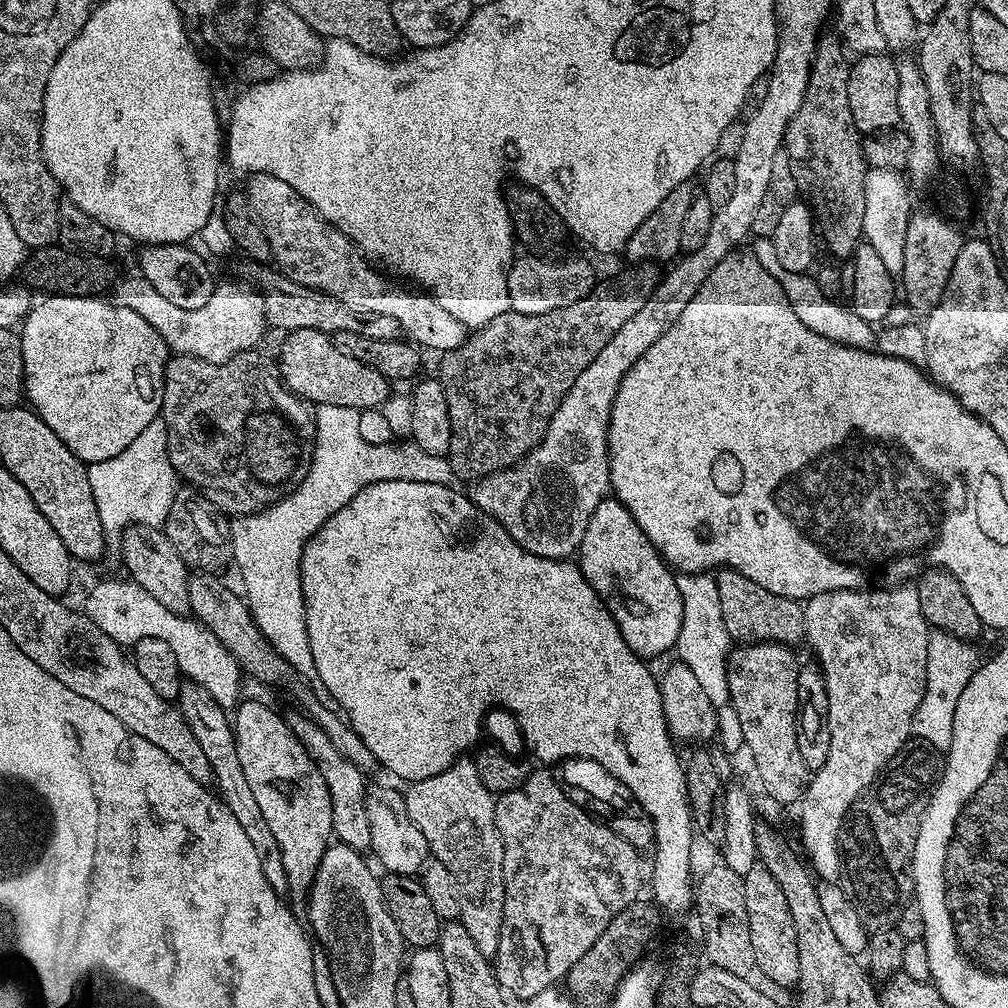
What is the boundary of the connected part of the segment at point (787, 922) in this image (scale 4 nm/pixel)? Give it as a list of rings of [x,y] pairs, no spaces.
[[[757,862],[744,876],[746,890],[746,918],[750,922],[750,946],[754,946],[754,958],[759,975],[764,975],[780,988],[795,989],[800,982],[798,970],[798,938],[794,934],[794,918],[790,918],[790,906],[782,895],[782,886],[774,882],[774,874]]]

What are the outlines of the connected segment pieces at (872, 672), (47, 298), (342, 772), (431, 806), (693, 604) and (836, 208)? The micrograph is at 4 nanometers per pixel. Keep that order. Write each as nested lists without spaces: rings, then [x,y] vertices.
[[[892,586],[884,590],[888,592],[855,588],[819,592],[804,604],[806,644],[816,651],[814,660],[820,665],[820,672],[826,682],[826,698],[830,698],[830,754],[826,754],[822,770],[811,773],[808,787],[799,801],[800,840],[804,843],[803,855],[811,871],[824,882],[841,879],[838,841],[844,827],[844,818],[862,793],[875,784],[877,776],[883,772],[889,760],[894,759],[909,743],[912,719],[926,690],[926,646],[930,625],[920,609],[917,589],[904,587],[908,586]]]
[[[48,294],[33,303],[19,325],[24,363],[24,395],[33,412],[62,438],[85,465],[114,458],[161,415],[164,406],[164,367],[170,353],[162,334],[134,310],[100,296]]]
[[[303,711],[287,713],[286,719],[294,738],[302,742],[306,754],[318,766],[318,774],[322,774],[322,782],[326,782],[326,790],[330,790],[330,806],[332,807],[332,834],[339,843],[353,848],[355,852],[367,853],[372,847],[370,842],[370,818],[366,815],[366,794],[369,785],[364,784],[366,773],[354,766],[342,754],[338,754],[334,742],[326,738],[326,734]]]
[[[458,759],[449,768],[442,770],[442,774],[434,774],[434,778],[409,783],[404,792],[404,801],[414,826],[418,826],[418,830],[422,830],[422,838],[426,838],[431,855],[438,862],[442,862],[442,866],[446,866],[450,874],[454,874],[460,907],[458,917],[460,923],[466,926],[470,938],[474,938],[474,946],[478,946],[478,950],[484,956],[495,957],[498,950],[498,938],[502,934],[504,847],[496,825],[496,802],[493,793],[488,792],[486,786],[482,786],[482,778],[478,778],[475,759]]]
[[[686,572],[676,576],[678,594],[682,594],[682,630],[678,630],[674,649],[679,663],[690,666],[698,677],[706,698],[717,710],[729,703],[728,658],[734,641],[728,636],[726,618],[722,618],[722,602],[718,602],[716,577],[702,572]]]
[[[821,35],[820,41],[816,44],[816,57],[812,59],[806,98],[802,98],[802,106],[798,106],[798,114],[790,118],[783,147],[783,151],[787,152],[790,158],[790,170],[794,170],[794,182],[798,182],[800,196],[812,210],[823,247],[825,244],[837,256],[835,259],[840,262],[855,257],[857,246],[864,240],[866,174],[869,169],[868,161],[864,159],[862,134],[854,126],[854,114],[850,114],[852,64],[847,55],[849,56],[849,53],[839,35]]]

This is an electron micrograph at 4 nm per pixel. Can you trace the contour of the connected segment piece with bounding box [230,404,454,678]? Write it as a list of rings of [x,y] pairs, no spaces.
[[[321,404],[315,409],[316,445],[312,465],[306,478],[298,487],[277,504],[271,504],[261,512],[251,512],[249,516],[238,516],[231,521],[230,539],[232,541],[232,559],[234,568],[240,571],[240,580],[244,583],[243,595],[252,609],[252,616],[264,637],[272,643],[272,648],[282,658],[286,658],[296,667],[296,671],[305,678],[316,675],[314,654],[310,654],[310,638],[306,630],[306,606],[302,594],[300,563],[308,539],[327,522],[330,516],[342,506],[346,506],[366,486],[397,480],[398,482],[434,482],[435,484],[452,484],[454,477],[447,456],[426,454],[411,442],[393,442],[375,448],[372,444],[362,442],[358,432],[360,412],[350,406],[330,406]]]

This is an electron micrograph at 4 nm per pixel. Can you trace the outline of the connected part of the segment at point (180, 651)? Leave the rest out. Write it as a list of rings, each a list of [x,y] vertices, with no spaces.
[[[123,579],[98,583],[86,596],[82,605],[84,614],[123,647],[130,648],[144,638],[159,638],[169,643],[170,650],[178,659],[181,673],[189,681],[202,686],[221,708],[233,709],[240,700],[238,690],[242,673],[237,661],[214,637],[213,632],[193,617],[167,610],[153,595],[147,594],[140,584]]]

